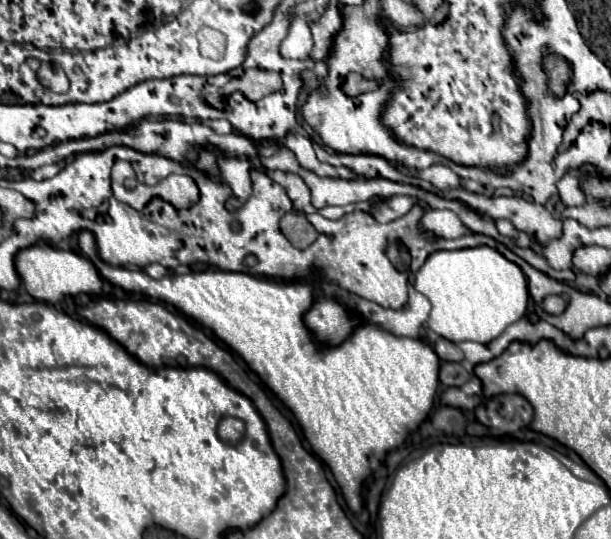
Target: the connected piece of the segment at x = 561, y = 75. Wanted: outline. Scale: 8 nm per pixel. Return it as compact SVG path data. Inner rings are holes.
M549 53L543 57L543 69L547 73L547 85L549 85L549 93L553 97L563 97L567 93L567 87L571 83L573 71L571 71L571 63L555 53Z

